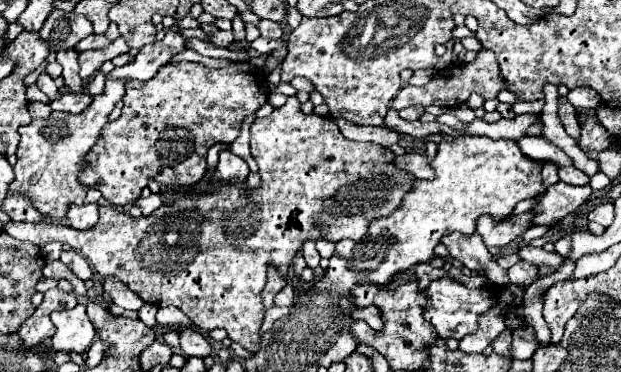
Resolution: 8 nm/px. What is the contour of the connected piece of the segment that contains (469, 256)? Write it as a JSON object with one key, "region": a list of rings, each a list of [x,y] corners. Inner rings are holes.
{"region":[[[448,233],[442,237],[442,245],[446,245],[452,259],[462,261],[468,269],[474,269],[474,271],[482,269],[492,283],[496,285],[508,283],[506,271],[492,259],[490,251],[486,249],[478,233],[472,233],[472,237],[464,237],[460,233]]]}

